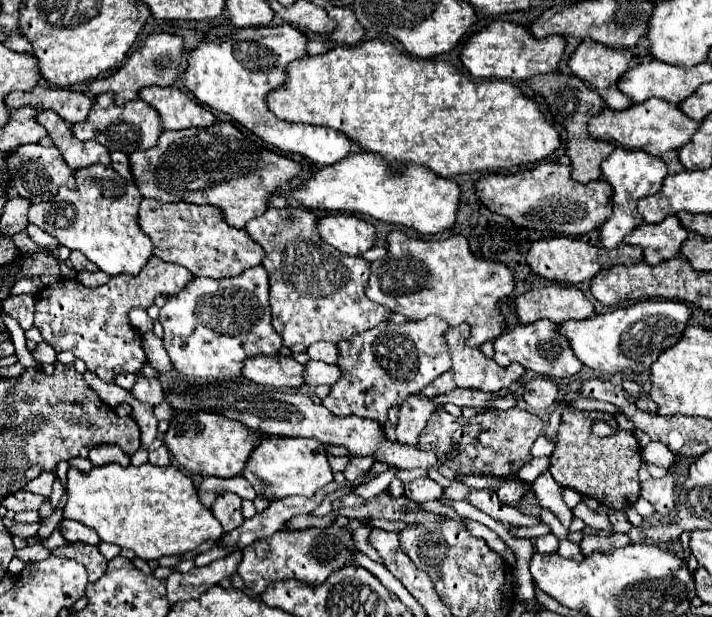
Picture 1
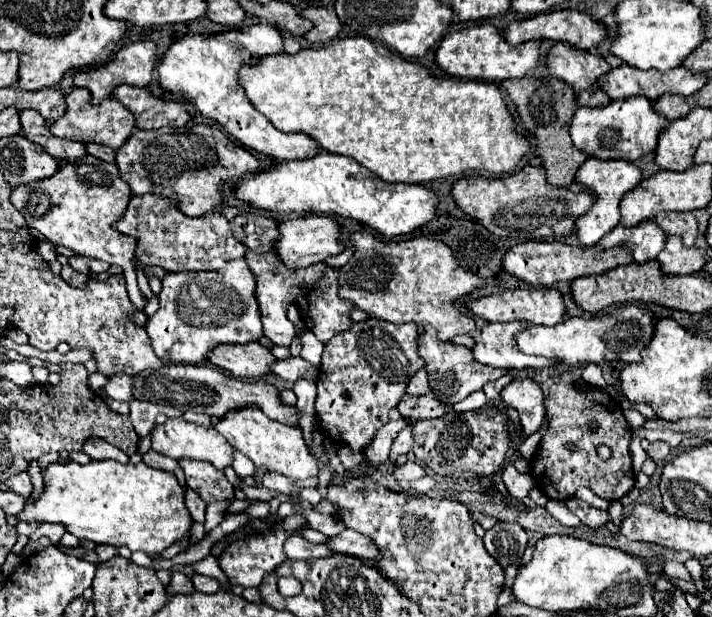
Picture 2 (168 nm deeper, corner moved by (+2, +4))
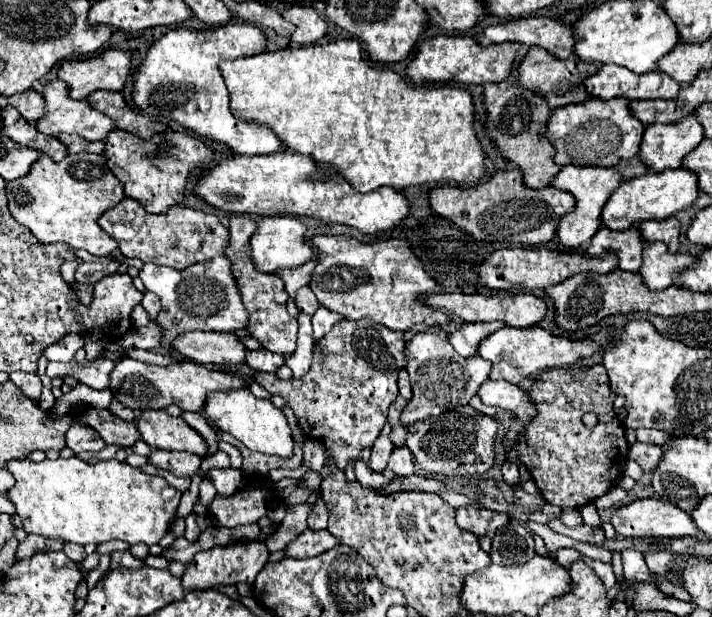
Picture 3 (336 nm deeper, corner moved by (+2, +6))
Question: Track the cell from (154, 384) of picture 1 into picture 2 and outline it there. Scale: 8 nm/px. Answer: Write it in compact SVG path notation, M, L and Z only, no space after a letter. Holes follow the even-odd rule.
M114 374L106 384L106 396L118 402L130 402L134 396L134 378L130 374Z

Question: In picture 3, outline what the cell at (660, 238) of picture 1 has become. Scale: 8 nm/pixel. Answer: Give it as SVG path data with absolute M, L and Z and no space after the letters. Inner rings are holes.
M636 226L624 230L624 232L612 232L608 228L600 228L586 250L588 256L600 256L604 250L614 252L620 260L620 268L628 272L636 272L640 268L640 252L644 248L644 240L640 240L640 232L636 232Z

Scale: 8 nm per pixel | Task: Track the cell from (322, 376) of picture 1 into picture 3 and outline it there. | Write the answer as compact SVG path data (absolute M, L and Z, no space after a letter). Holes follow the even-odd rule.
M260 348L260 350L248 350L244 362L246 362L250 368L260 370L260 372L276 372L276 370L284 364L284 356Z

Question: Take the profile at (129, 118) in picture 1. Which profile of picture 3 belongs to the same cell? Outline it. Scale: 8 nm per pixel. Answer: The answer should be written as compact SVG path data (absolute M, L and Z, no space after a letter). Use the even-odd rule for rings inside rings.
M54 78L48 84L44 84L42 96L46 102L46 112L36 122L36 130L42 134L48 134L48 136L78 134L78 136L84 136L86 140L104 140L104 136L108 136L108 132L114 130L112 120L108 120L108 116L102 116L100 112L96 112L86 100L72 100L68 96L66 84L60 78Z

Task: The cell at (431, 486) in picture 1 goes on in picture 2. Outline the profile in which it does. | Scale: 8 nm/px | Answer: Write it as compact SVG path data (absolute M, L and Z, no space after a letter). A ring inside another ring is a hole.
M408 460L404 462L400 468L394 470L394 478L396 480L408 480L408 482L414 482L418 478L424 478L426 476L426 470L422 464L414 462L414 460Z

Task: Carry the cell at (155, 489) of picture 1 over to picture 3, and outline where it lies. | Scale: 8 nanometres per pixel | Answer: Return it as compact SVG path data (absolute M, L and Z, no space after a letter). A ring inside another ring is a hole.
M72 456L68 460L56 458L56 460L42 460L42 462L30 462L26 460L10 460L6 464L6 470L16 478L16 484L12 490L8 490L10 502L16 506L16 514L22 518L22 528L26 534L38 534L42 538L60 538L64 542L74 544L102 544L110 540L124 540L128 544L158 544L164 534L168 532L168 522L176 514L176 506L180 502L180 492L172 490L172 498L164 498L162 490L168 488L166 480L160 476L148 476L140 472L138 468L128 466L126 462L118 460L100 460L98 464L88 464L80 460L78 456Z

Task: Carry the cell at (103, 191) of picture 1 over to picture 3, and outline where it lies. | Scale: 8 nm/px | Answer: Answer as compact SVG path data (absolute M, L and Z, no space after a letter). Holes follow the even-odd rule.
M80 152L76 156L66 156L60 162L54 162L50 156L40 154L26 176L6 184L6 196L10 214L22 226L30 228L38 242L68 242L72 244L72 248L88 250L94 256L110 256L118 252L116 240L112 240L96 224L102 212L124 198L122 184L116 176L112 176L112 172L108 172L102 154Z

